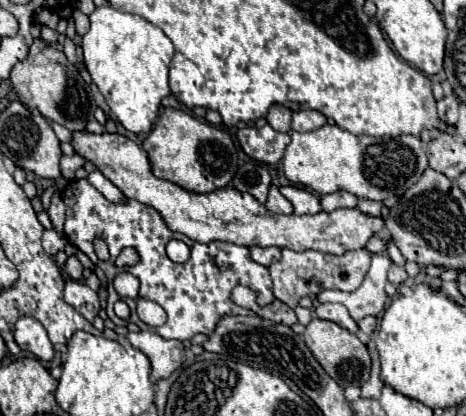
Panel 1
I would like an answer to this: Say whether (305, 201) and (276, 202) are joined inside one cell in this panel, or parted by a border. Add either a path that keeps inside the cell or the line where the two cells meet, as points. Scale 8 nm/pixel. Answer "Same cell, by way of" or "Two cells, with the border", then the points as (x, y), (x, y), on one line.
Two cells, with the border (279, 187), (280, 192), (292, 203), (293, 213)

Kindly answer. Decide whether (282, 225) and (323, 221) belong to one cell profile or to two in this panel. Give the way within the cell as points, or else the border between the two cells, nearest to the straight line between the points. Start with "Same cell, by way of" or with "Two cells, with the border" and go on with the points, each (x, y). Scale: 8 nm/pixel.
Same cell, by way of (302, 223)

